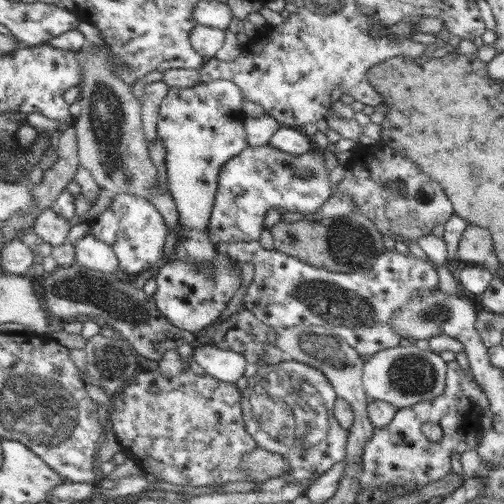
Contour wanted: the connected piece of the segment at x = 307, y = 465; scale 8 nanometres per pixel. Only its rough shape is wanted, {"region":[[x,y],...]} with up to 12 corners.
{"region":[[292,359],[247,378],[250,436],[288,483],[345,460],[334,388]]}

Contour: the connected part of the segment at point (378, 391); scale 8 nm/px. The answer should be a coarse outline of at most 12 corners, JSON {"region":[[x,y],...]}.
{"region":[[415,345],[376,352],[363,388],[397,409],[445,391],[447,362]]}

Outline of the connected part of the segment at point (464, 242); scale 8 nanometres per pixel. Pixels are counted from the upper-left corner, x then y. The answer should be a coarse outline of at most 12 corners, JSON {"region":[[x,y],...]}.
{"region":[[467,224],[457,262],[483,266],[494,260],[490,232]]}

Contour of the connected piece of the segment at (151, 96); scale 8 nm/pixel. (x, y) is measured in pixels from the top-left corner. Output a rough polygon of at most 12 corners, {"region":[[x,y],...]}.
{"region":[[154,81],[143,98],[144,132],[148,141],[159,136],[158,121],[171,86]]}

